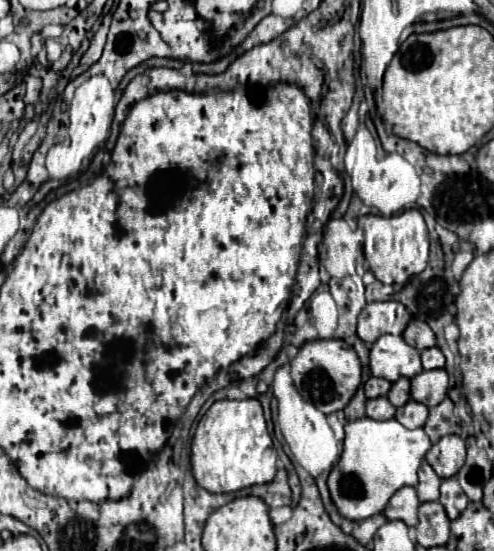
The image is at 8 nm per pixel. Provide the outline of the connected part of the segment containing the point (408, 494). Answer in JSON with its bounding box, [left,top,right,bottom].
[384,486,418,526]

